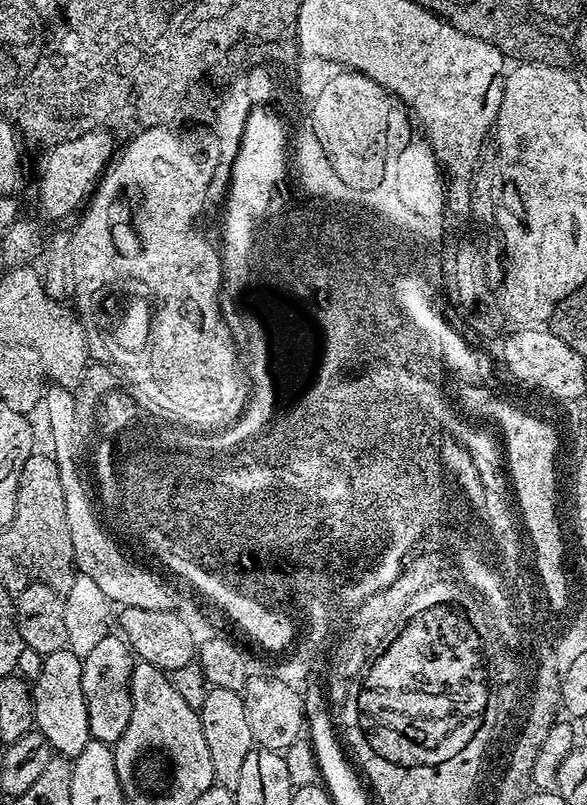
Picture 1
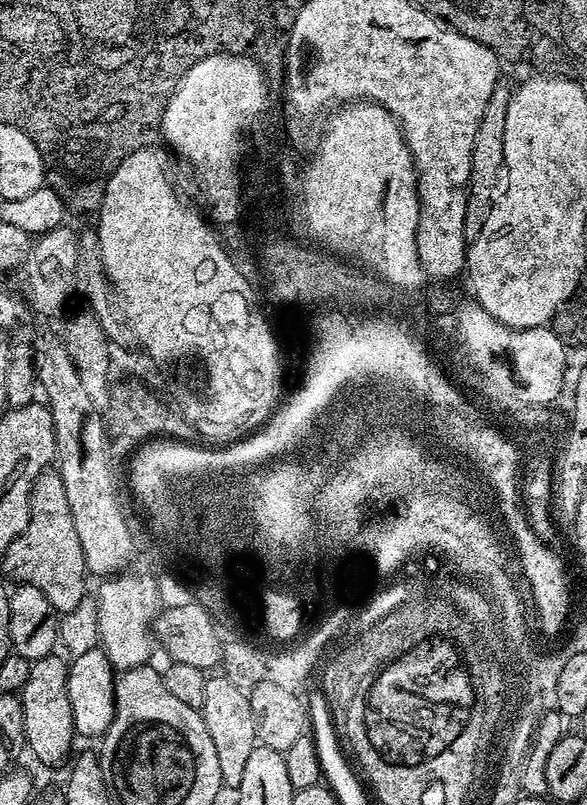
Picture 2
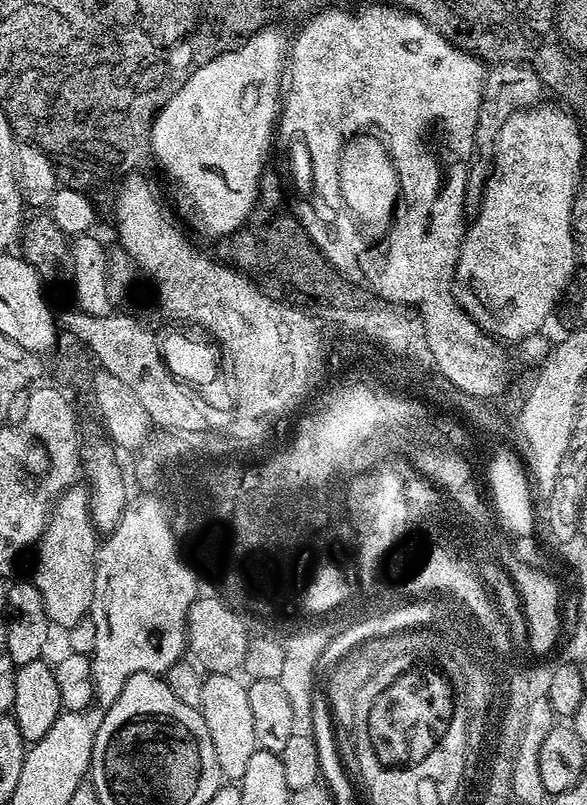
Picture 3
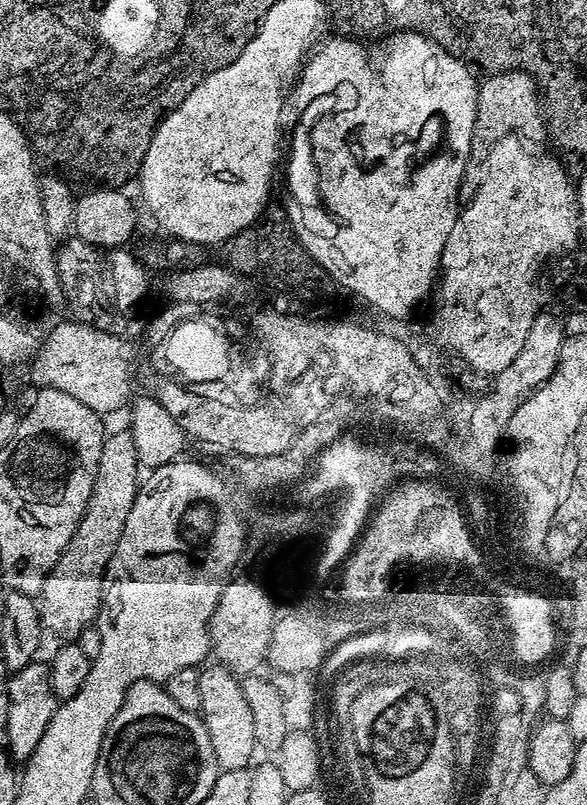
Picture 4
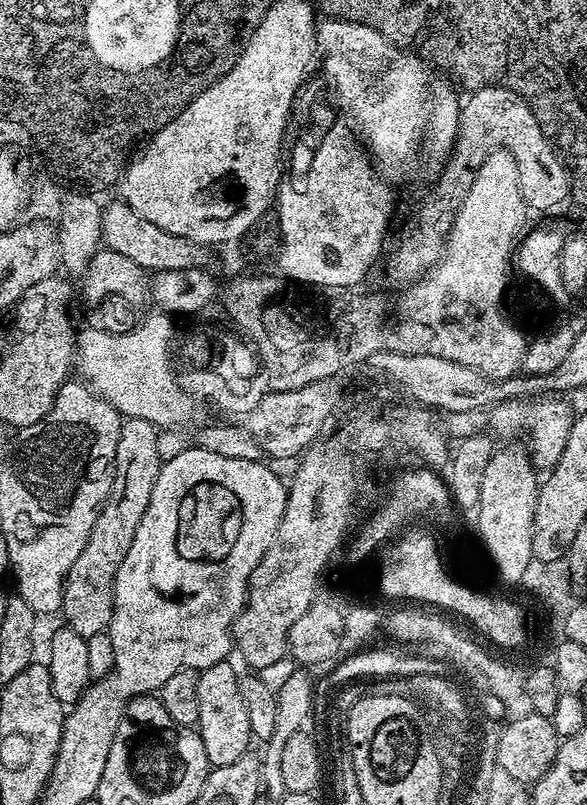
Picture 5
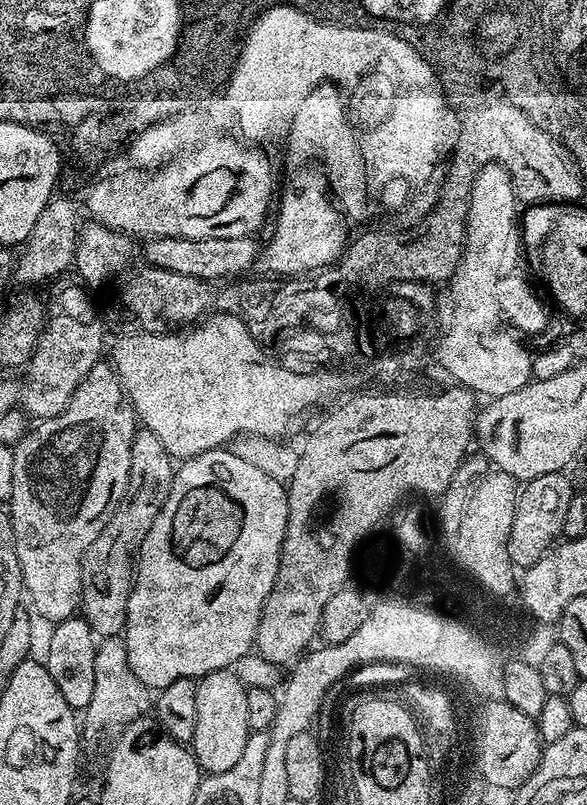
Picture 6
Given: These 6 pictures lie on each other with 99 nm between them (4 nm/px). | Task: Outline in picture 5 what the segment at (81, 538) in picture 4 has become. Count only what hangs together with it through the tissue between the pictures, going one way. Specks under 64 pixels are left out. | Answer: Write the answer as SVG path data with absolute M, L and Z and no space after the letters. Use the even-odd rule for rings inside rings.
M129 416L121 423L112 495L101 508L94 522L94 530L90 530L86 546L82 546L82 552L78 554L78 558L74 558L74 564L70 566L64 579L63 623L72 628L74 634L82 634L87 638L108 630L108 623L112 617L112 583L116 577L116 569L122 562L130 542L134 540L134 530L138 530L138 522L142 522L142 514L146 512L146 506L150 504L150 494L154 494L154 482L160 473L162 461L156 446L157 435L156 425L146 422L146 418Z

